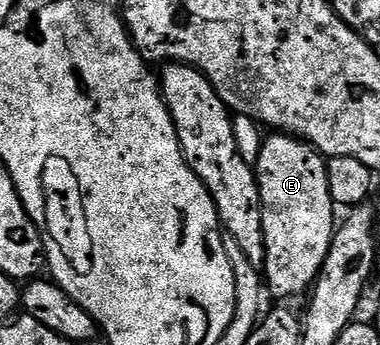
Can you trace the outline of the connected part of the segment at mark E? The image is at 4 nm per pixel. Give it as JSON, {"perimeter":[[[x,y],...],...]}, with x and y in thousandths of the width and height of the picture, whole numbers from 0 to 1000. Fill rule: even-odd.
{"perimeter":[[[721,383],[708,394],[692,397],[689,438],[679,455],[674,472],[674,501],[679,507],[679,542],[684,545],[684,580],[689,583],[689,600],[695,603],[695,707],[700,710],[700,768],[695,774],[695,817],[705,832],[708,849],[713,846],[732,861],[732,870],[753,870],[742,864],[763,864],[768,858],[784,858],[795,849],[803,855],[826,820],[837,814],[837,794],[847,786],[847,768],[853,754],[863,742],[868,728],[868,710],[879,693],[879,670],[884,664],[884,632],[879,643],[879,617],[884,617],[884,600],[874,568],[868,565],[868,525],[863,522],[863,499],[858,484],[863,478],[861,461],[850,449],[839,446],[824,423],[795,409],[792,400],[774,397],[771,388],[755,388],[750,383]]]}

